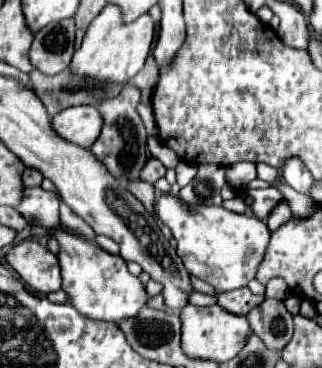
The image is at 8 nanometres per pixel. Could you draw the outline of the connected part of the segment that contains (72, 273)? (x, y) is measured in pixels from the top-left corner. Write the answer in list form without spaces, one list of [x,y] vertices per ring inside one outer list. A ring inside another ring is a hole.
[[[67,229],[55,231],[53,235],[61,245],[59,253],[59,267],[63,279],[61,289],[67,293],[69,303],[81,315],[95,321],[99,319],[99,321],[121,323],[125,319],[135,317],[139,309],[147,305],[149,295],[145,291],[145,285],[139,281],[139,277],[127,271],[127,263],[121,255],[111,255],[97,243],[85,241]]]

